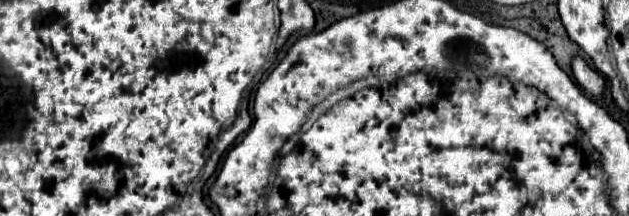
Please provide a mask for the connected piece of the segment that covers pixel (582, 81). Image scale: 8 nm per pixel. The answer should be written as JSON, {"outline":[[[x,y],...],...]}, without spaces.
{"outline":[[[577,55],[571,59],[571,69],[573,69],[573,75],[575,79],[579,81],[579,85],[589,91],[591,95],[601,95],[603,91],[603,79],[599,73],[595,73],[593,69],[589,69],[589,65]]]}

